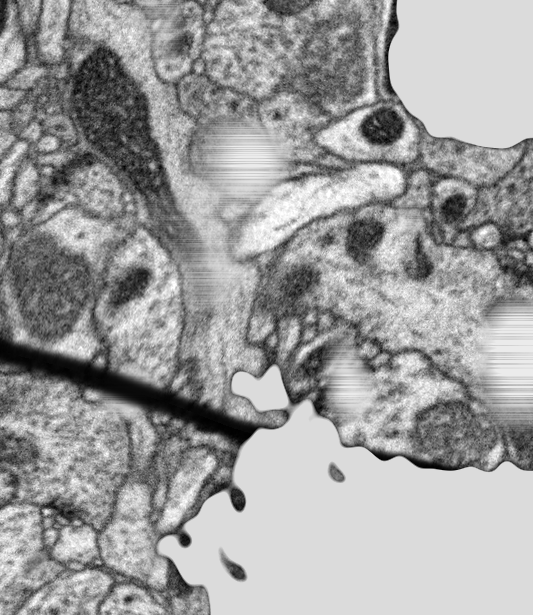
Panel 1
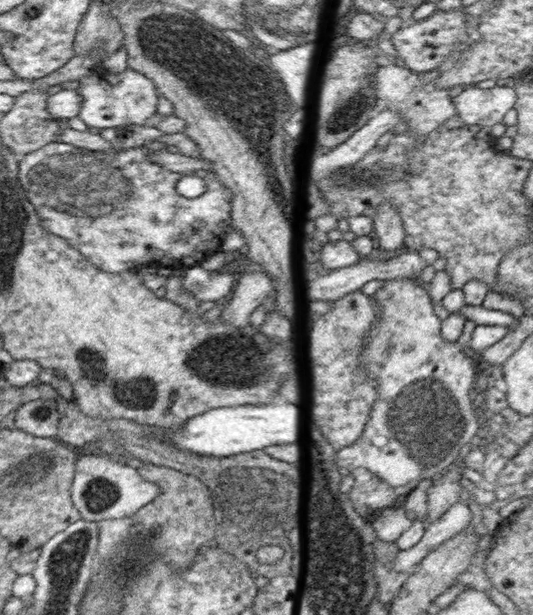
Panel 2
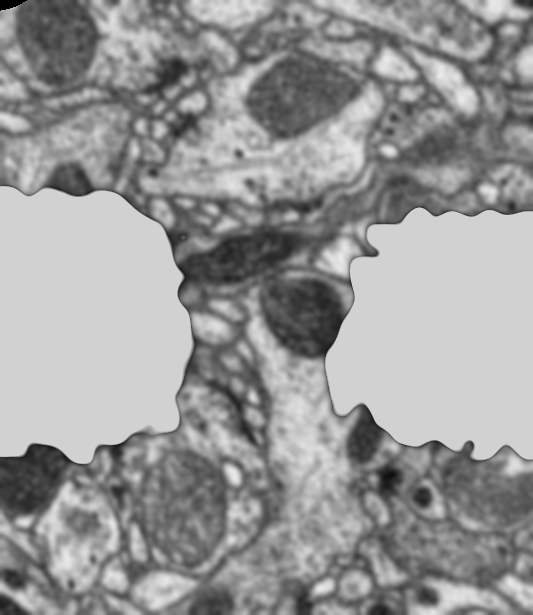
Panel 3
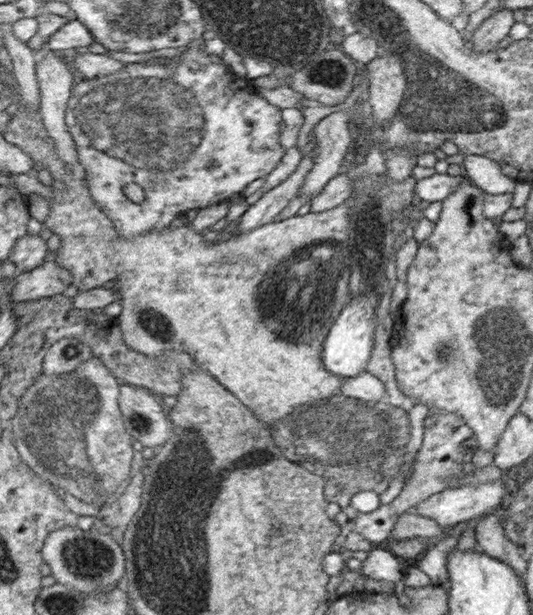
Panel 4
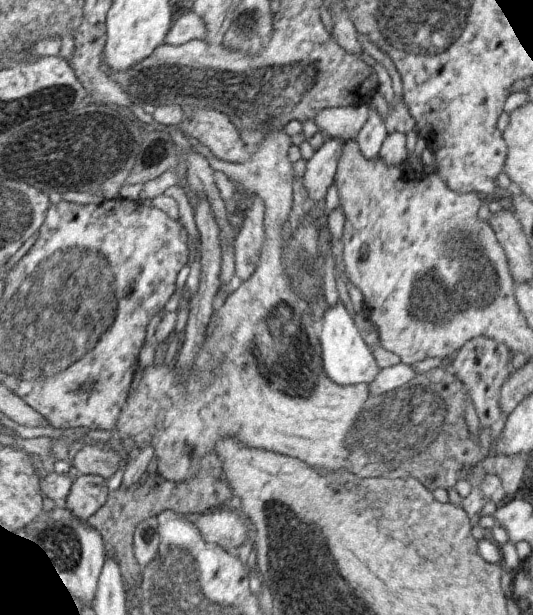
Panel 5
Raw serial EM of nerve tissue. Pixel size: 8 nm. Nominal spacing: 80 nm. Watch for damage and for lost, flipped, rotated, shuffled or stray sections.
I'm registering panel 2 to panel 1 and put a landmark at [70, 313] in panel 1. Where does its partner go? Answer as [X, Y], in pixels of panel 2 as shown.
[410, 395]

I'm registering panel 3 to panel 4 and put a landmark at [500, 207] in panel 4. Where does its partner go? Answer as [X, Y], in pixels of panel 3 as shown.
[153, 142]

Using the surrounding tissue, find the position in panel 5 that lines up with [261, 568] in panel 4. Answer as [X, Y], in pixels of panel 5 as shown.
[424, 587]

